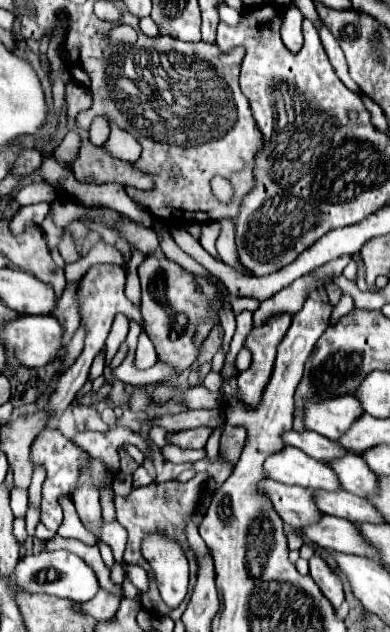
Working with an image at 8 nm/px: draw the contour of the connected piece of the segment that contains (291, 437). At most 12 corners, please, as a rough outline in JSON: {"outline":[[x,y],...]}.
{"outline":[[286,432],[288,446],[308,456],[334,462],[354,454],[342,444],[316,432]]}

